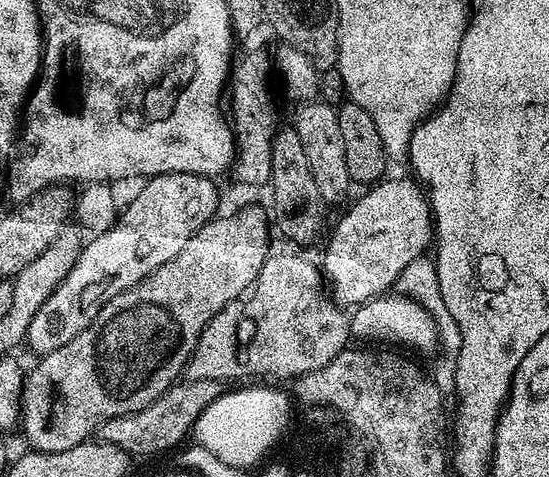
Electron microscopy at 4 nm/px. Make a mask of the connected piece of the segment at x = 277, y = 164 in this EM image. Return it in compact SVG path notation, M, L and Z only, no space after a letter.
M295 128L277 129L272 145L272 206L276 209L274 226L286 237L298 245L304 246L312 242L324 230L324 221L328 218L329 207L322 200L322 192L318 192L318 184L314 181L314 172L310 172L310 163L306 161L306 151L302 148L302 139Z

